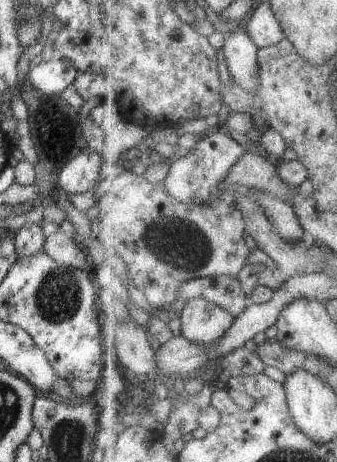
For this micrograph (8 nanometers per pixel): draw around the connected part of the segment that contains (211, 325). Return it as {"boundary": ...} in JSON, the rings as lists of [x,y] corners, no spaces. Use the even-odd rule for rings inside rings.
{"boundary":[[[192,298],[181,314],[182,335],[203,346],[217,344],[237,320],[230,310],[206,298]]]}

